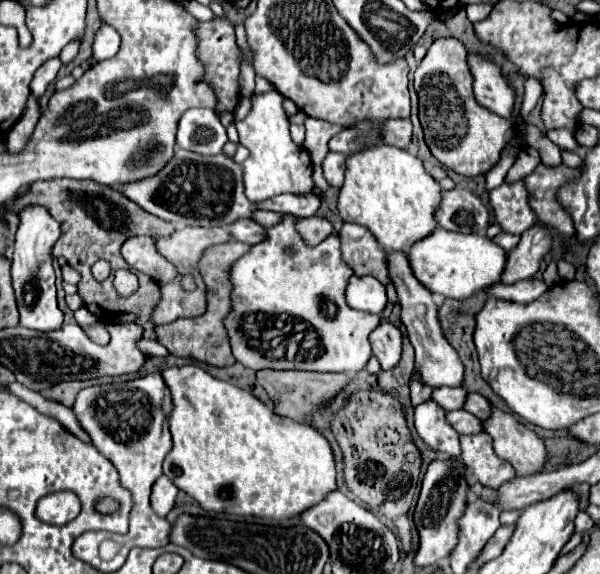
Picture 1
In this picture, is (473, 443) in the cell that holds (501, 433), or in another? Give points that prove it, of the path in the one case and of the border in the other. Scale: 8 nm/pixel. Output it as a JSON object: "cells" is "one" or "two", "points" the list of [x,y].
{"cells":"two","points":[[483,431],[492,437],[496,454],[502,460],[509,462],[511,467],[514,467],[516,477]]}

